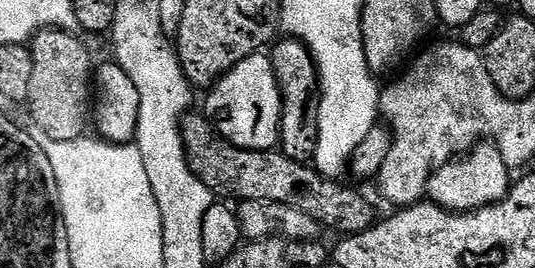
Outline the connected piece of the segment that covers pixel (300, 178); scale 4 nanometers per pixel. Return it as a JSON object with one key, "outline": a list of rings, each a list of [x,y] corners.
{"outline":[[[186,113],[180,124],[180,134],[189,167],[217,198],[239,202],[258,199],[259,202],[293,205],[298,211],[306,211],[306,215],[325,230],[333,229],[339,235],[361,233],[377,220],[378,214],[358,190],[339,185],[339,180],[322,176],[311,164],[290,159],[278,149],[240,149],[221,136],[205,114]]]}

